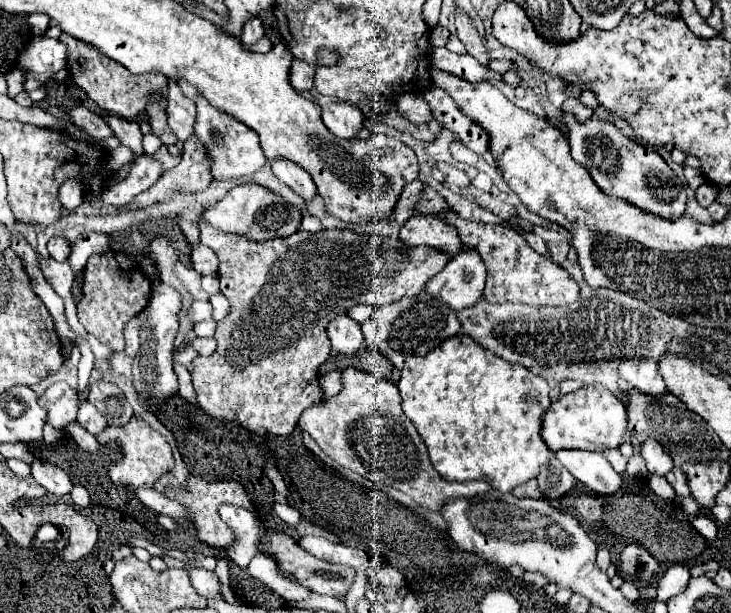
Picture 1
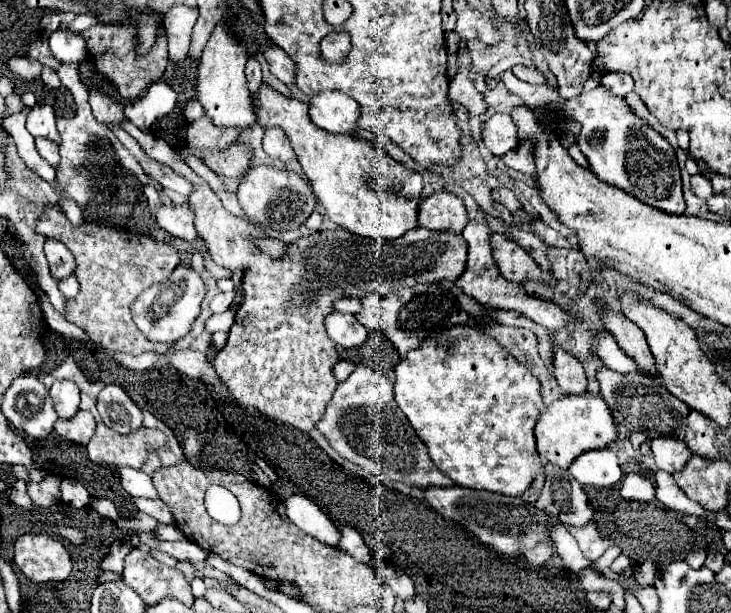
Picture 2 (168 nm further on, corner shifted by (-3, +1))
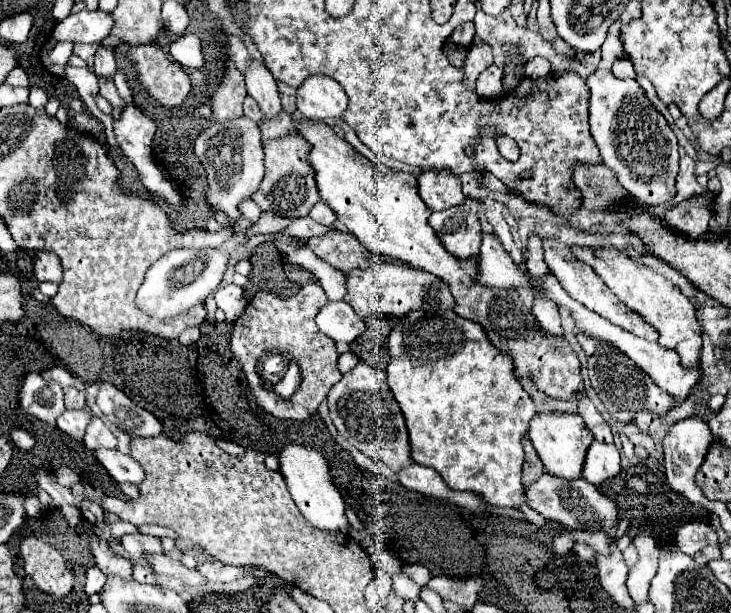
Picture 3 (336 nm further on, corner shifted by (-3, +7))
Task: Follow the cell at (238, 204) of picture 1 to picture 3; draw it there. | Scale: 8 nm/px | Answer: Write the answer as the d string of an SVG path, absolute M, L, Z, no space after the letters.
M290 132L282 138L274 138L270 142L264 142L266 174L264 174L260 190L252 196L252 200L262 210L270 210L280 216L300 218L300 216L306 216L316 202L320 202L316 174L314 174L314 168L308 166L310 164L308 152L310 152L310 144L298 132Z

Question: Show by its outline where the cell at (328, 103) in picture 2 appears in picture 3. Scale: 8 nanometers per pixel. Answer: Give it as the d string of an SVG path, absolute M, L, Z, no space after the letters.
M320 74L308 76L296 90L298 110L312 120L342 118L346 104L348 96L344 94L342 86L336 80Z

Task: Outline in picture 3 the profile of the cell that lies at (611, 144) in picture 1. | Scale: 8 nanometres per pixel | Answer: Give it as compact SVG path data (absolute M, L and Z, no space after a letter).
M596 70L588 76L590 86L590 134L600 150L604 166L614 170L618 182L640 204L666 204L676 194L678 142L666 118L646 98L634 80L620 80L612 70Z

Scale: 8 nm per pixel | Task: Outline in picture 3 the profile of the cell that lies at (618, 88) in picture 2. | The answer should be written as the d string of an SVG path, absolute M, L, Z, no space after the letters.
M620 58L620 60L612 66L612 72L614 72L616 78L622 78L622 80L626 80L626 78L636 78L634 66L632 66L632 62L630 62L628 58Z

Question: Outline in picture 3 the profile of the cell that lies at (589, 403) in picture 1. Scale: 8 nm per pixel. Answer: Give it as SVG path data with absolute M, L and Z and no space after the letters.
M536 414L530 420L528 438L532 440L536 454L544 464L544 472L564 480L576 480L582 476L584 458L594 436L588 432L578 414Z

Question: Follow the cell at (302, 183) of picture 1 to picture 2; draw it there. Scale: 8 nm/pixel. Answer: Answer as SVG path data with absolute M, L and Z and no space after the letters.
M278 128L266 130L264 134L264 150L268 156L282 160L284 164L288 164L292 158L296 158L292 146L288 144L288 138L284 136L284 132L280 132Z

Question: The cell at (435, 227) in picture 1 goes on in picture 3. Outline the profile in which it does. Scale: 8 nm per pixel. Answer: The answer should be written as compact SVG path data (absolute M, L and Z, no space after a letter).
M424 170L418 176L420 196L430 210L446 210L466 200L462 182L448 170Z

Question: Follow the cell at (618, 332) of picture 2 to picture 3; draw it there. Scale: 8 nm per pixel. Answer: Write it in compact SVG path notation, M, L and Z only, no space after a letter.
M544 240L542 248L544 248L544 262L546 262L548 268L550 268L550 274L562 284L562 288L570 294L570 298L574 298L576 302L584 304L584 306L590 308L592 312L600 314L602 318L610 320L612 324L616 324L616 326L620 326L620 328L624 328L624 330L628 330L628 332L632 332L632 334L636 334L636 336L640 336L640 338L648 338L648 340L656 340L656 338L658 338L658 332L656 332L640 314L636 314L636 312L630 310L626 304L622 304L622 302L608 290L608 286L600 280L600 276L596 276L596 272L594 272L588 264L580 262L578 258L572 258L572 250L570 250L568 246L564 246L564 244L558 242L558 240Z

